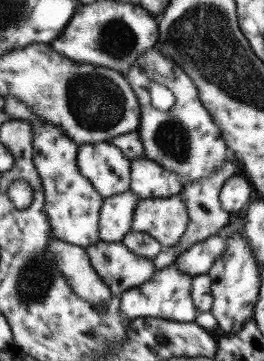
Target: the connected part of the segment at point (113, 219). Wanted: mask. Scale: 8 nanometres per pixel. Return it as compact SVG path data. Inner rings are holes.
M130 190L104 198L99 217L99 239L112 243L121 242L132 230L131 222L139 200Z

